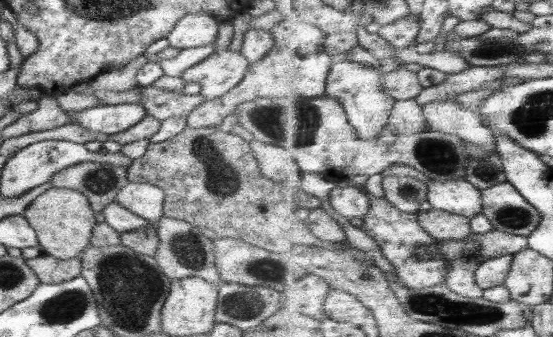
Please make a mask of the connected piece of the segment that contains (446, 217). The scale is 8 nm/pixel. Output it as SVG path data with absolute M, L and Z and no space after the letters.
M433 208L431 211L418 212L423 229L439 240L459 240L473 236L475 232L471 218L458 213Z

